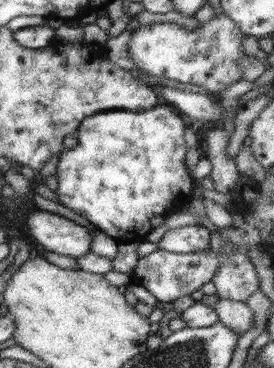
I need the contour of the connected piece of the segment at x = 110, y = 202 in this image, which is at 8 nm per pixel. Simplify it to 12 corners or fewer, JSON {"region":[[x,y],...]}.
{"region":[[102,111],[59,154],[59,203],[118,243],[193,198],[188,124]]}

